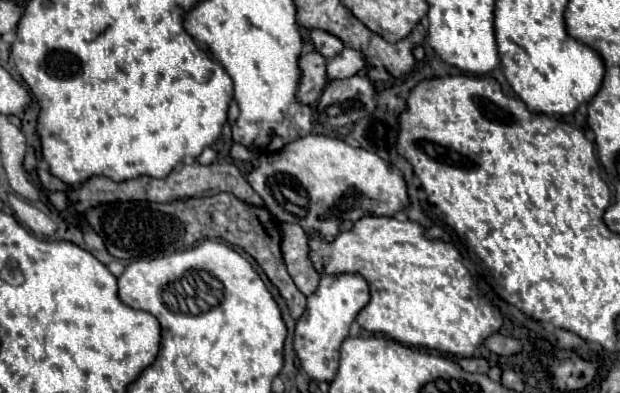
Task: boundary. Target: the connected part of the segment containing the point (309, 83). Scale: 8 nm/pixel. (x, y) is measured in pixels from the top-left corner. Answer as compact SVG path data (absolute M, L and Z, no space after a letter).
M308 52L306 56L300 58L300 70L302 70L302 78L300 78L300 102L304 104L316 104L324 86L328 84L328 76L326 76L326 58L320 52Z

